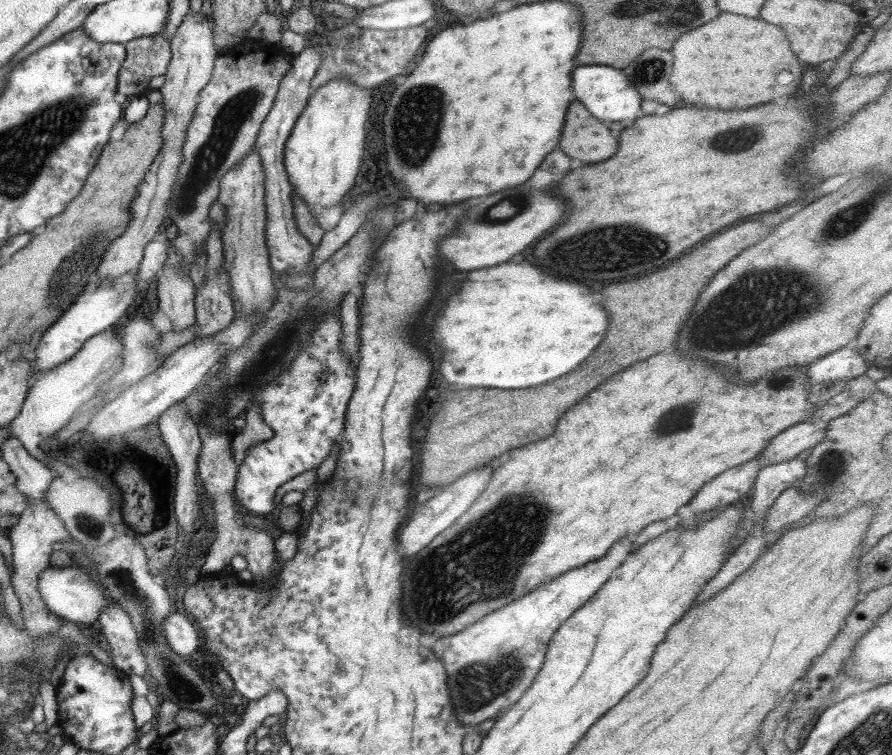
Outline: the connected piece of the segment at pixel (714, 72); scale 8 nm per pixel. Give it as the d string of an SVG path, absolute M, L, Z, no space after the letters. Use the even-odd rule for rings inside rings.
M720 12L715 20L691 30L689 34L683 34L673 44L671 54L673 72L669 84L671 88L675 84L673 90L681 94L683 100L693 104L711 102L711 108L721 110L749 108L771 102L777 96L787 96L802 90L799 84L799 78L802 77L801 64L791 54L785 34L777 26L771 26L763 20ZM779 74L783 82L785 76L789 78L789 82L779 84Z

